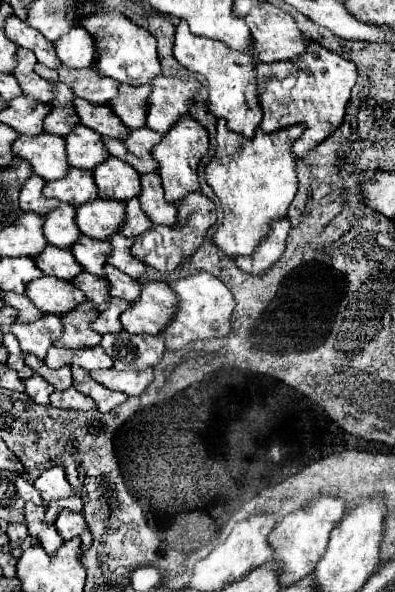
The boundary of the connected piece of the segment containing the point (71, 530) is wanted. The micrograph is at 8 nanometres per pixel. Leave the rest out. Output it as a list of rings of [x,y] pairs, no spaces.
[[[61,511],[57,521],[55,521],[55,527],[59,531],[59,535],[63,539],[73,539],[73,537],[79,537],[81,539],[81,551],[87,551],[91,547],[91,533],[87,529],[87,523],[85,523],[85,517],[81,513],[73,513],[73,511]]]

